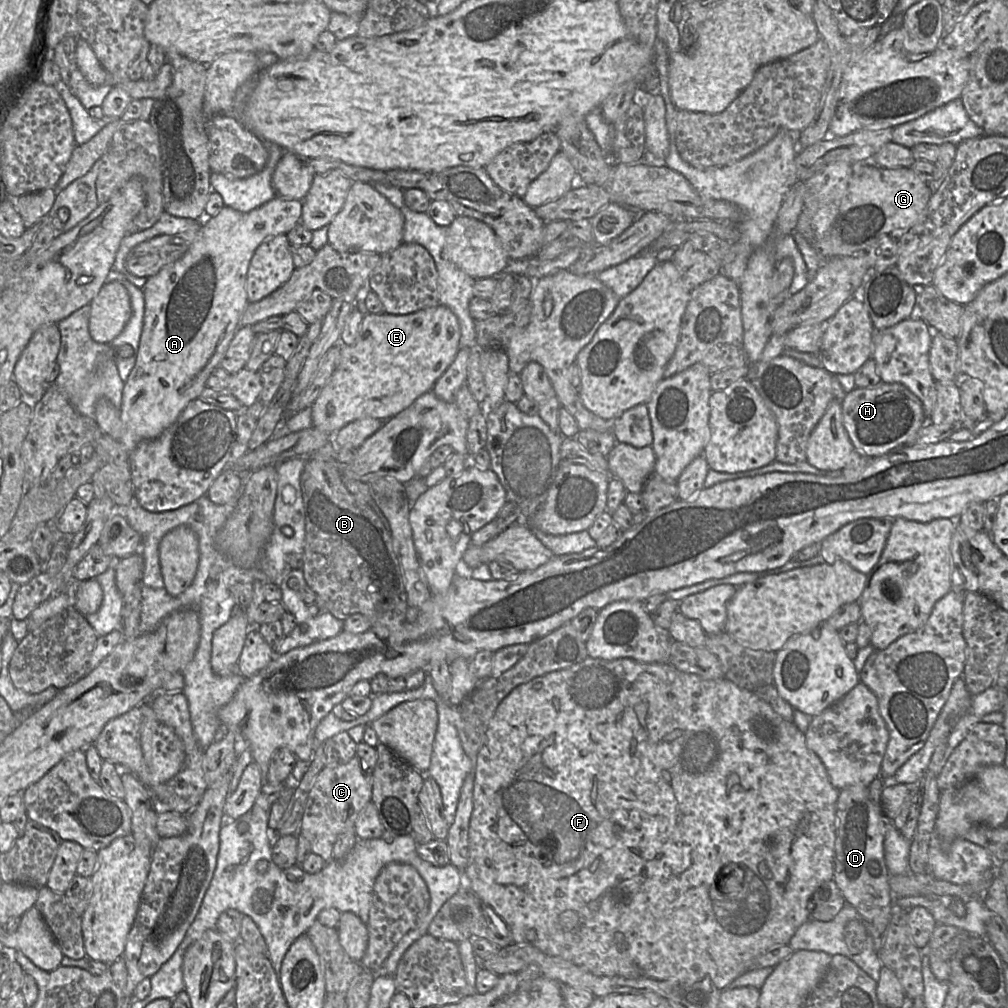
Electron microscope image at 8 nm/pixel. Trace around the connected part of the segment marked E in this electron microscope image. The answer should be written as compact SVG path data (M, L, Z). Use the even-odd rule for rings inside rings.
M442 304L406 315L364 315L355 344L341 347L337 366L312 405L313 426L334 435L350 422L361 418L389 420L412 405L422 394L432 390L435 382L454 361L460 349L460 338L457 316Z

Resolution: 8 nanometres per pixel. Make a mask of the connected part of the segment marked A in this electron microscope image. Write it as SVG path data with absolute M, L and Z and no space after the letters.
M276 196L262 206L253 209L247 213L241 213L228 206L224 206L221 211L213 217L205 217L202 228L185 254L174 263L165 266L157 274L147 278L142 288L145 300L145 311L143 319L143 328L140 337L136 362L128 379L124 383L122 402L120 407L121 415L121 436L120 443L131 453L142 441L158 437L166 428L173 424L186 406L194 399L199 398L211 372L219 366L219 363L226 353L235 332L240 326L240 320L249 304L246 279L250 261L256 248L267 238L287 234L298 223L301 223L302 201L295 199L282 198Z

